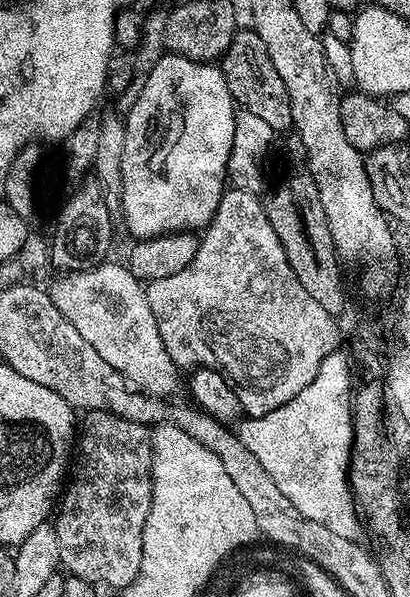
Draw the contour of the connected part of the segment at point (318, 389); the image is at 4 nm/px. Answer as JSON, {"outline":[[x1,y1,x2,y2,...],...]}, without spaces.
{"outline":[[337,351,326,355,314,383,298,391,290,403,264,417,248,417,239,422,240,441,262,463,266,475,274,479,278,491,302,511,306,519,330,527,334,535,360,541,362,517,354,504,348,481,353,439,353,366,349,354]]}

